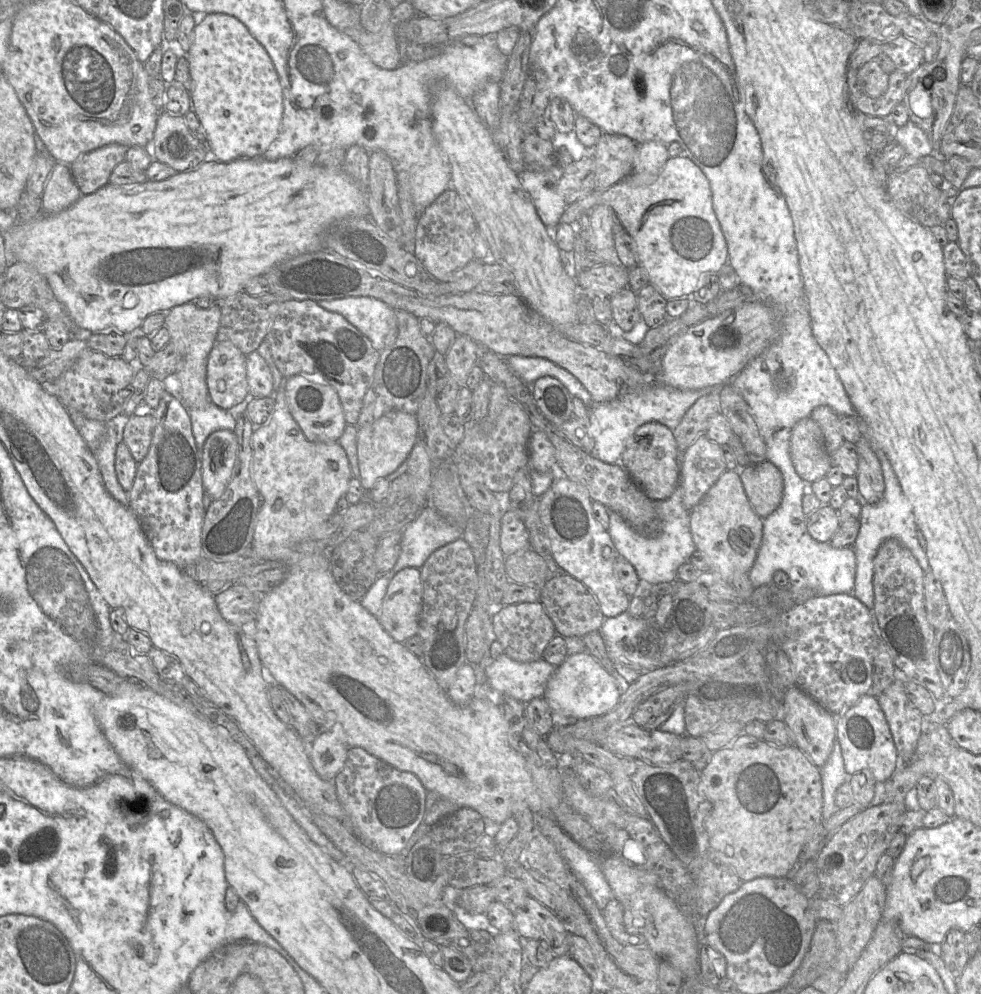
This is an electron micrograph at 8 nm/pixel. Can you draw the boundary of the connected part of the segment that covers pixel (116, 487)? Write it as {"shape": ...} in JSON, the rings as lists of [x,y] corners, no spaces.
{"shape":[[[122,415],[115,416],[106,421],[106,431],[102,437],[99,448],[93,452],[101,472],[104,485],[110,495],[123,505],[129,505],[128,492],[118,481],[115,471],[115,454],[117,448],[117,419]]]}

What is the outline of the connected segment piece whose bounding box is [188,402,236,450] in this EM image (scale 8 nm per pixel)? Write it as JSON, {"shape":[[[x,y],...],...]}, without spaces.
{"shape":[[[213,402],[204,408],[188,409],[192,432],[199,450],[202,449],[207,437],[214,431],[227,429],[234,431],[236,420],[229,413]]]}

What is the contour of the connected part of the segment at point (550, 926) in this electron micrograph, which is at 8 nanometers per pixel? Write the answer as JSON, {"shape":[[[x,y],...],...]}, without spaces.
{"shape":[[[529,895],[524,905],[514,912],[514,930],[522,938],[545,942],[555,956],[569,953],[568,929],[563,920]]]}

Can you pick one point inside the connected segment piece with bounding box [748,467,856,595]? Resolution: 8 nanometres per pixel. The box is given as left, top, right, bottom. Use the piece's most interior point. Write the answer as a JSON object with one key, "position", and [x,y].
{"position":[786,545]}

